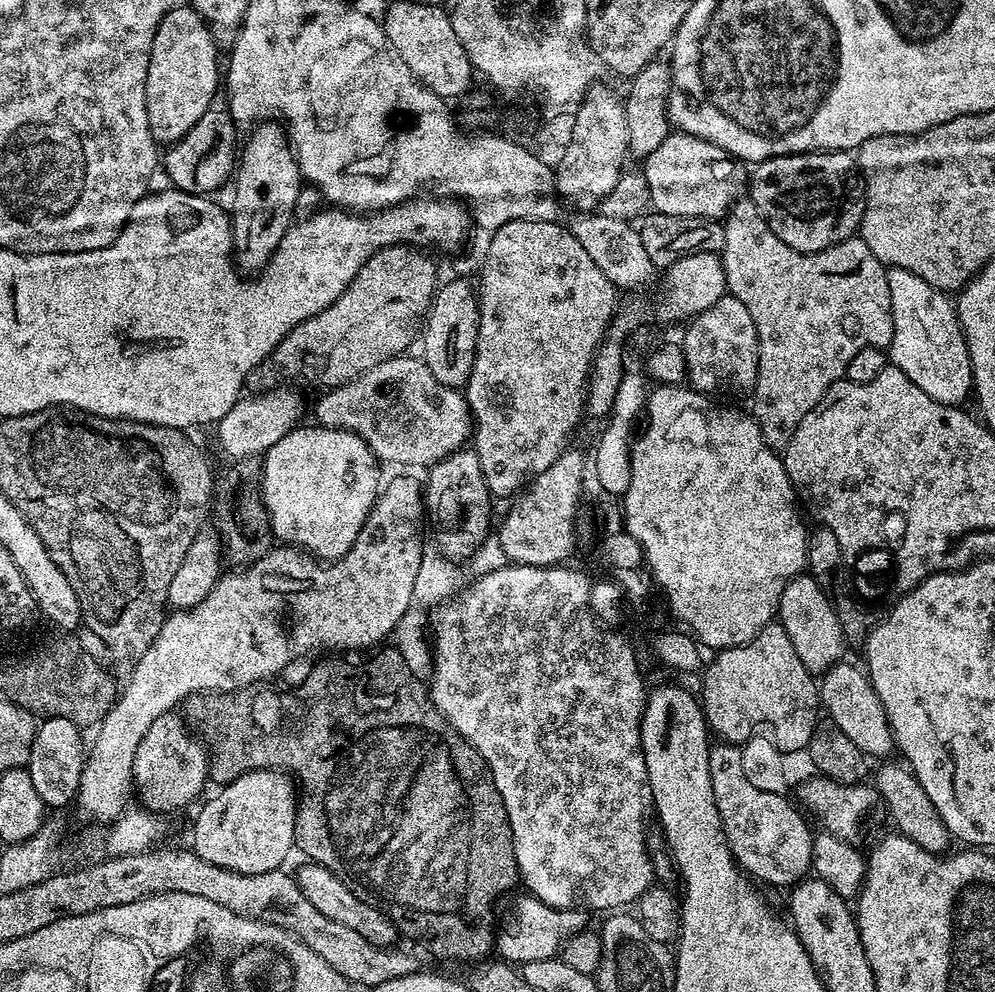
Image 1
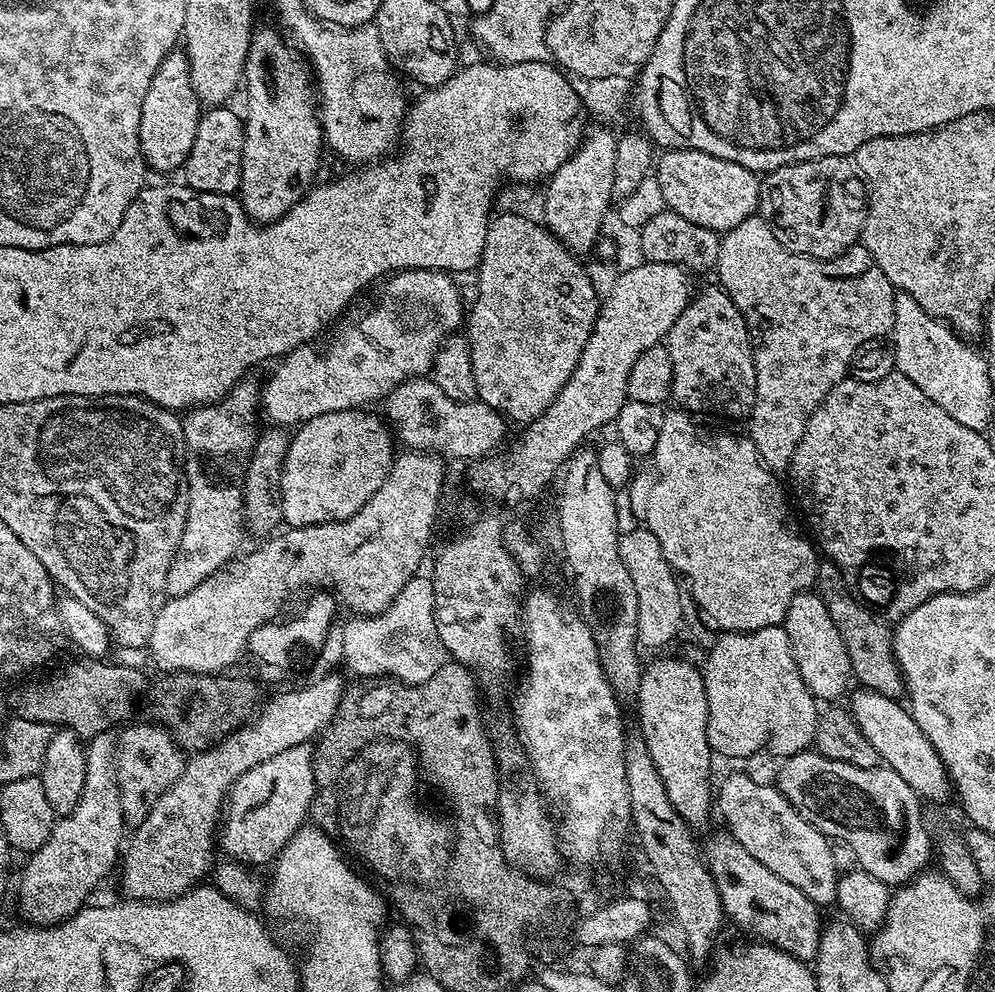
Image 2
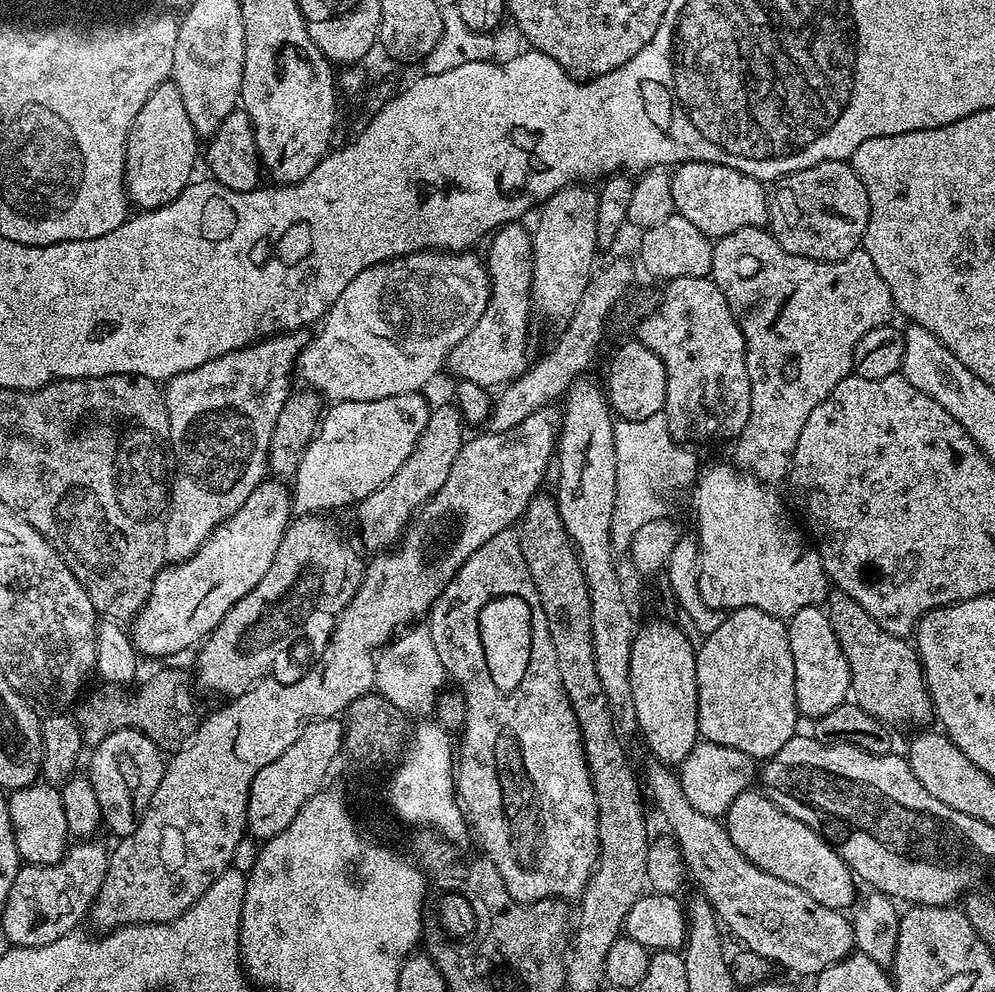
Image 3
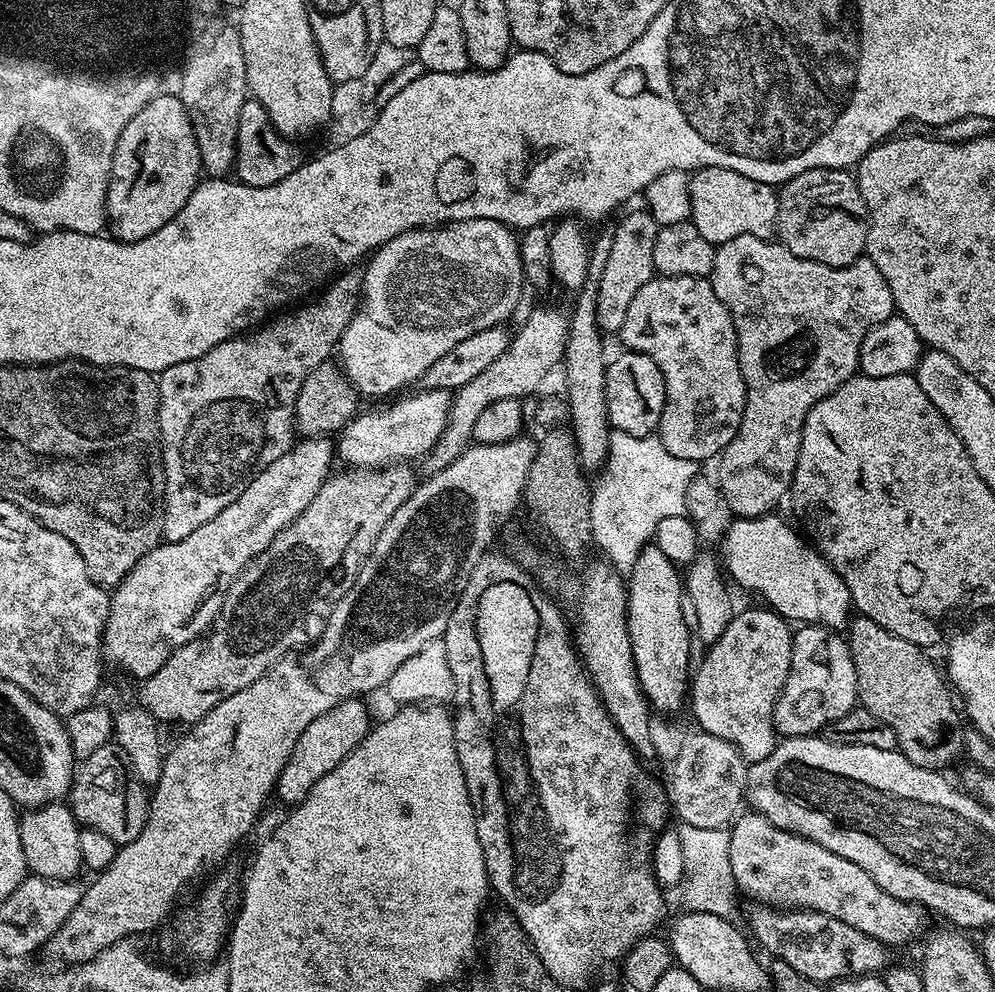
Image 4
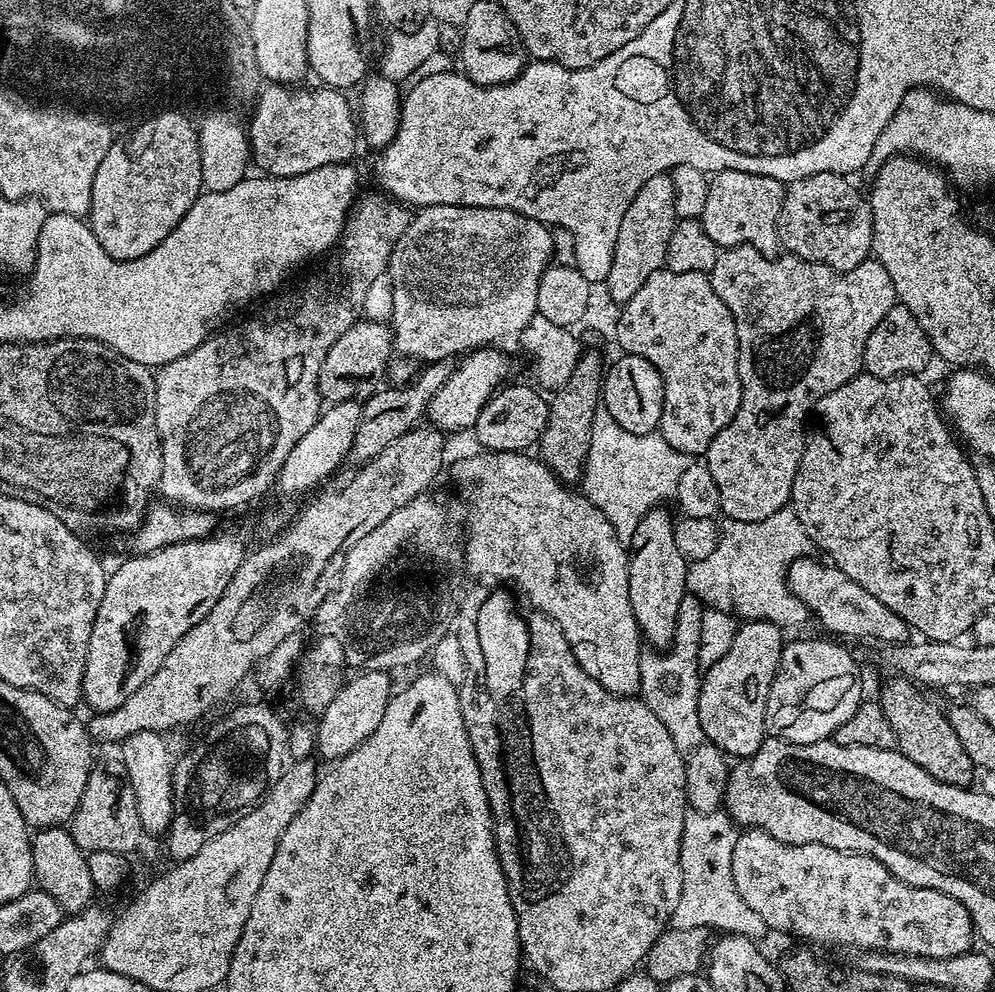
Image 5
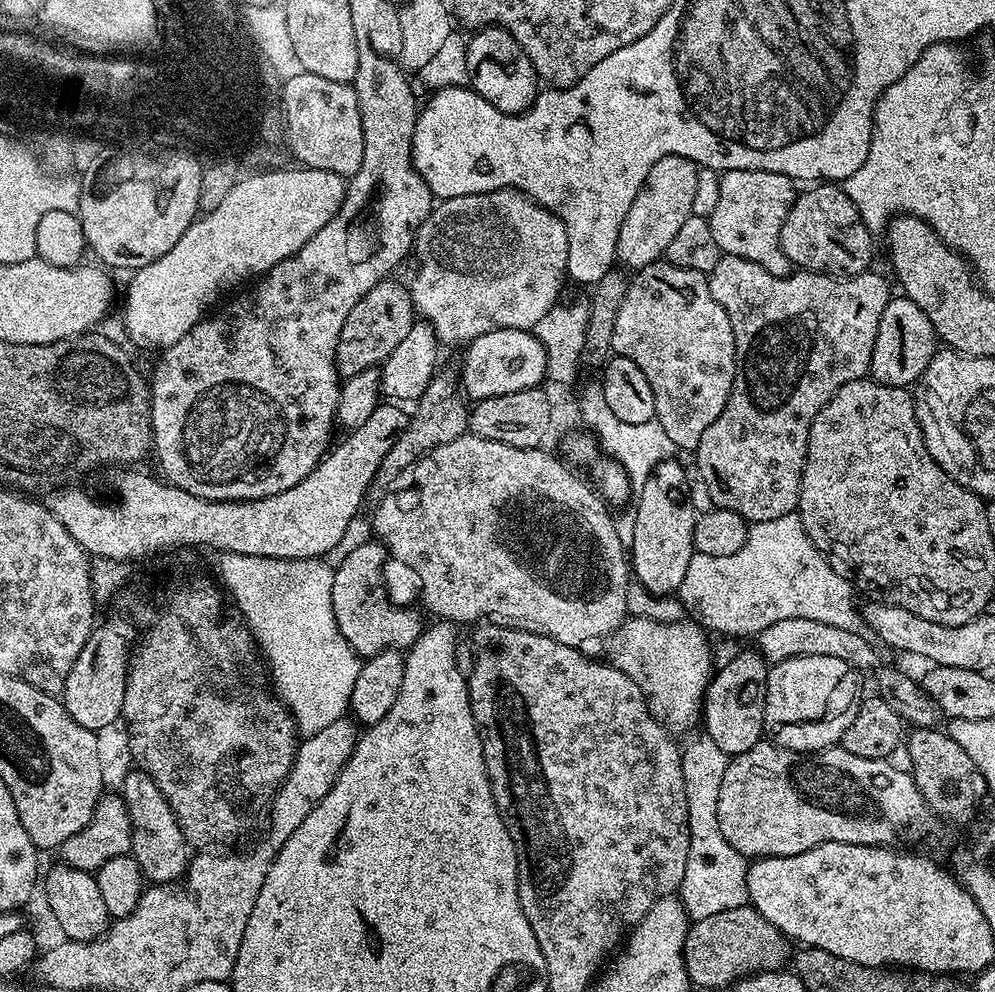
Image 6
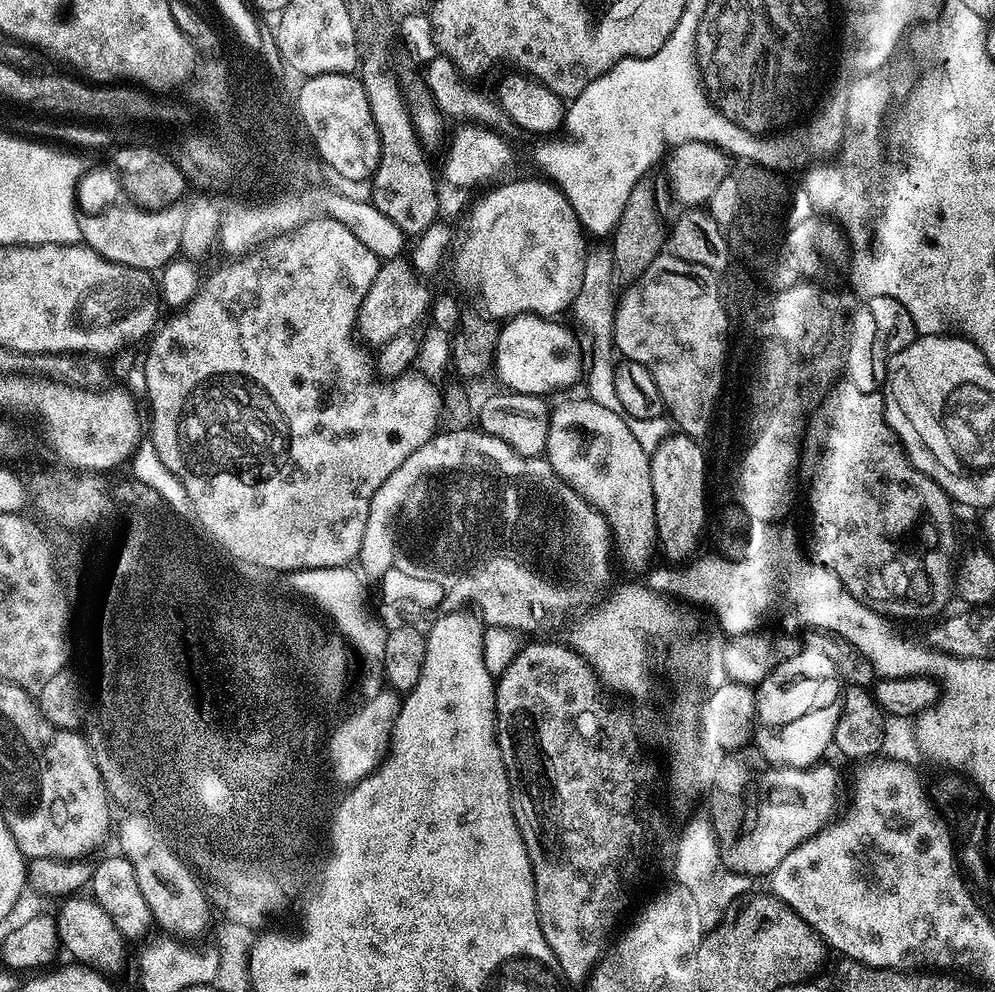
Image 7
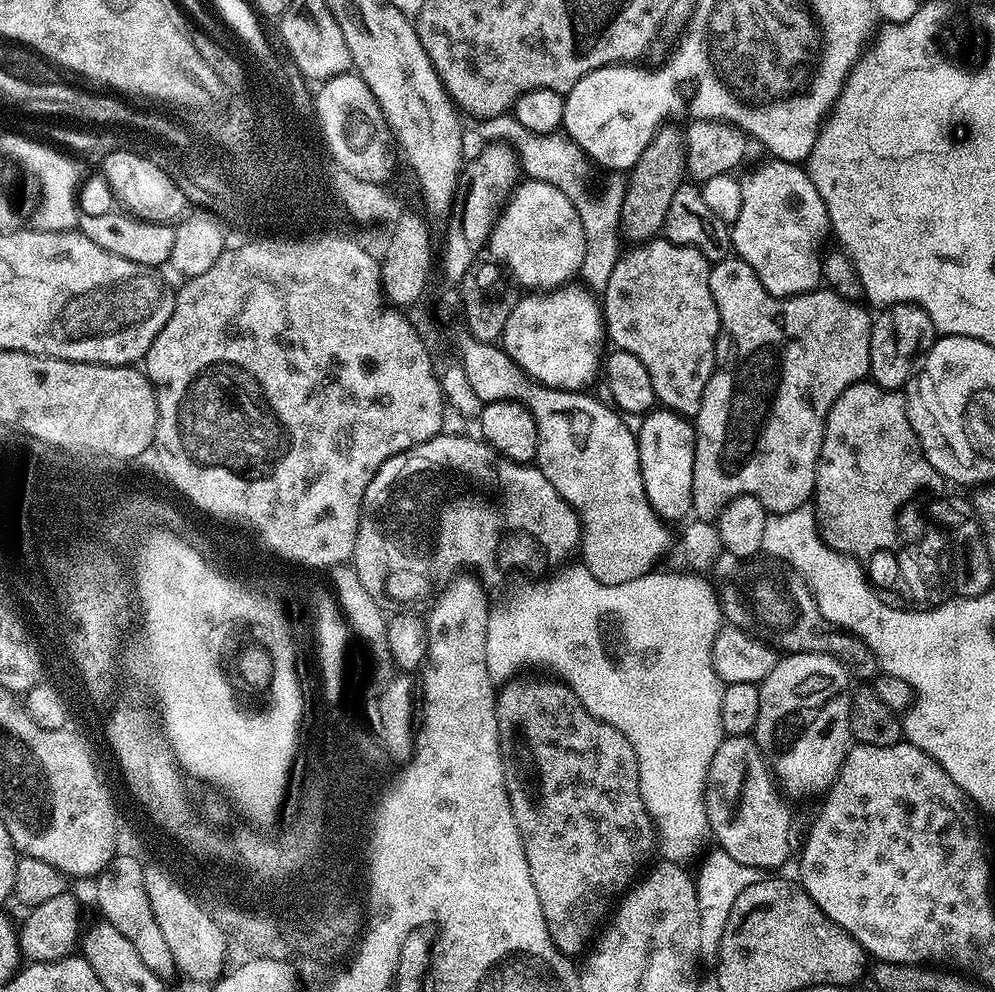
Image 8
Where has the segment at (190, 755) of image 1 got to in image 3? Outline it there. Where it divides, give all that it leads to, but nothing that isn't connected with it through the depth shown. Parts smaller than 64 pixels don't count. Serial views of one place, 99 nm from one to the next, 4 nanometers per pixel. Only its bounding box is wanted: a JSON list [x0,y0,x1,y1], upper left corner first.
[86,728,165,838]

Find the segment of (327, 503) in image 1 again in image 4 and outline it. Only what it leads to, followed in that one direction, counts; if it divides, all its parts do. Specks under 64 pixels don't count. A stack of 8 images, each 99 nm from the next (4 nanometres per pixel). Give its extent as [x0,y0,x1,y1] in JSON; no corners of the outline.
[338,388,453,469]

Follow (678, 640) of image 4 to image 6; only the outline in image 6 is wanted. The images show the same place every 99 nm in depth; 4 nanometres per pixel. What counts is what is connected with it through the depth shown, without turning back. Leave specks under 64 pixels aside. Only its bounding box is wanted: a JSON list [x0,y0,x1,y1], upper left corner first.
[630,460,697,598]

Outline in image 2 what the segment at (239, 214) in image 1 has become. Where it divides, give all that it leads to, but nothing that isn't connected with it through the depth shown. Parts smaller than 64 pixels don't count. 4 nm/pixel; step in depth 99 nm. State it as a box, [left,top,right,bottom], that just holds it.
[239,27,325,226]

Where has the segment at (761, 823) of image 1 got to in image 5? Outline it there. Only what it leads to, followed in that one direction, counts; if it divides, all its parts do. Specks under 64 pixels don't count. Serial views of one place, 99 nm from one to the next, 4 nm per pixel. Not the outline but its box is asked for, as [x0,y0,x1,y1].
[734,828,973,960]

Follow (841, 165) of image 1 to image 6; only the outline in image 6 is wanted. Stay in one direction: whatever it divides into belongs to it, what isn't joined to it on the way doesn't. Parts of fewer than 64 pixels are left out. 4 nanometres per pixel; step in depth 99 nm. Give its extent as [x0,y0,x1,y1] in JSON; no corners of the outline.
[780,182,873,278]

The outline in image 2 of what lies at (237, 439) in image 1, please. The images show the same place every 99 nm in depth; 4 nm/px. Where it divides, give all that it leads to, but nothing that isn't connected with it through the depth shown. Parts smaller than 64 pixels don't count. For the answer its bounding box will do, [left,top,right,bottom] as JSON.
[262,268,466,426]

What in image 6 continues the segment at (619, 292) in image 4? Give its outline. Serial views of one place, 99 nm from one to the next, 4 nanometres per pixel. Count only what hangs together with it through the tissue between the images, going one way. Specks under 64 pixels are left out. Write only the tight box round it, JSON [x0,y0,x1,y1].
[616,156,701,269]

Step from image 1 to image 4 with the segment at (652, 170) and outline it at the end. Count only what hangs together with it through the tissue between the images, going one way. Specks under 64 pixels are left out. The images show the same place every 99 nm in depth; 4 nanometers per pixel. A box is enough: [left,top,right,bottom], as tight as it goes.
[690,168,778,246]

